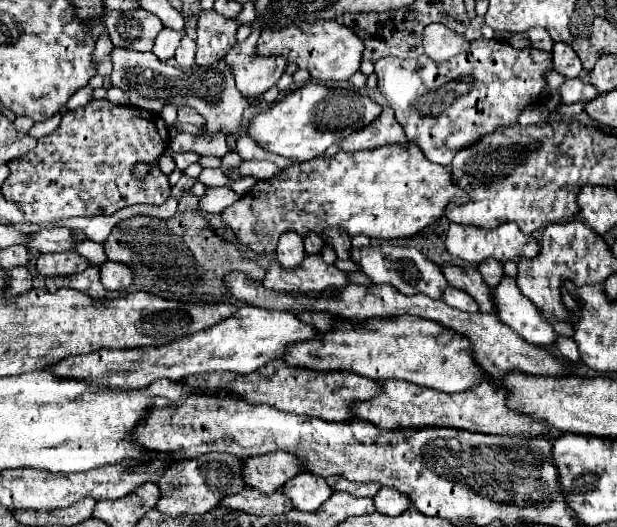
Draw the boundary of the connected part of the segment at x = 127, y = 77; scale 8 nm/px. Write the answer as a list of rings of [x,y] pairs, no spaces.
[[[114,48],[112,52],[112,84],[130,94],[130,102],[136,108],[144,108],[148,112],[160,112],[166,104],[174,106],[190,106],[198,110],[208,120],[206,134],[222,130],[224,134],[234,134],[240,128],[242,112],[248,106],[248,100],[238,92],[234,84],[234,76],[230,66],[224,60],[218,60],[208,68],[188,68],[178,70],[172,64],[158,60],[152,52],[134,52]]]

